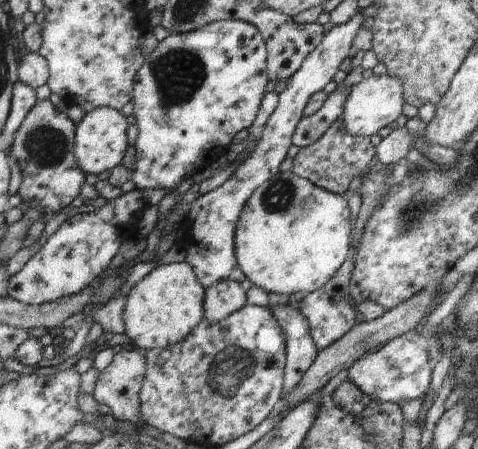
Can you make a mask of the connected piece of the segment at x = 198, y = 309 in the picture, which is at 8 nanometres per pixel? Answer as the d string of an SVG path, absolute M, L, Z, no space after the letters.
M184 260L155 267L126 296L123 312L125 340L145 353L184 341L205 318L205 294L205 286L189 262Z

